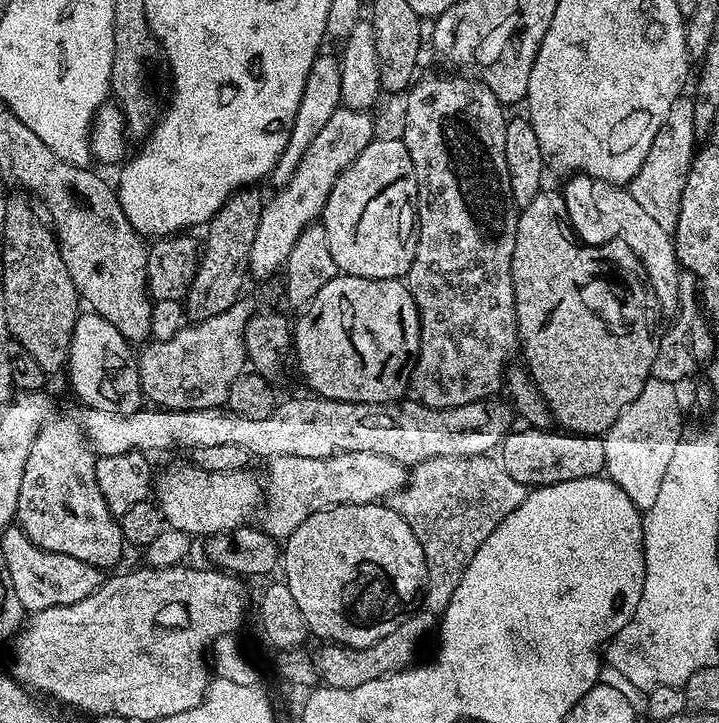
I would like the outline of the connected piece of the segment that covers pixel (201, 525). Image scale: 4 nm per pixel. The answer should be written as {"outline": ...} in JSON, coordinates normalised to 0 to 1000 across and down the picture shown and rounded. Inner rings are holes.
{"outline":[[[257,639],[246,647],[234,647],[228,654],[218,657],[214,664],[214,692],[223,698],[223,708],[228,714],[229,726],[249,736],[257,736],[264,744],[288,744],[305,736],[318,736],[327,730],[341,729],[350,714],[350,701],[357,701],[364,686],[364,664],[350,654],[350,650],[338,653],[316,653],[298,656],[281,650],[275,643]]]}

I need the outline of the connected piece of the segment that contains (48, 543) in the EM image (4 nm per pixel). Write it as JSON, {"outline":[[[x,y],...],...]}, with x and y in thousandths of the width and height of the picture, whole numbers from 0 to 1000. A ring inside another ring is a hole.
{"outline":[[[82,575],[61,586],[53,606],[47,609],[47,617],[42,620],[42,633],[36,633],[36,650],[31,656],[31,678],[25,678],[21,723],[36,739],[36,744],[42,744],[42,750],[58,761],[75,766],[97,766],[97,772],[108,772],[114,777],[125,777],[125,783],[149,788],[159,784],[175,762],[167,722],[147,700],[142,678],[136,678],[136,631],[128,624],[113,582]]]}

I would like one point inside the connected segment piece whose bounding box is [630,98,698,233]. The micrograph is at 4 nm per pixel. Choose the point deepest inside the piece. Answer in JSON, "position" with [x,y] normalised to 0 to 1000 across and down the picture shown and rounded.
{"position":[915,259]}

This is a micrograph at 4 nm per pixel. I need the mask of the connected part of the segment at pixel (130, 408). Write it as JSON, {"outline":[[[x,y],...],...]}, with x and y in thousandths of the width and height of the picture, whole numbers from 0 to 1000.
{"outline":[[[127,429],[113,430],[106,441],[92,505],[92,521],[100,528],[113,560],[153,573],[179,575],[196,568],[195,505],[185,477],[179,476],[146,437]]]}

